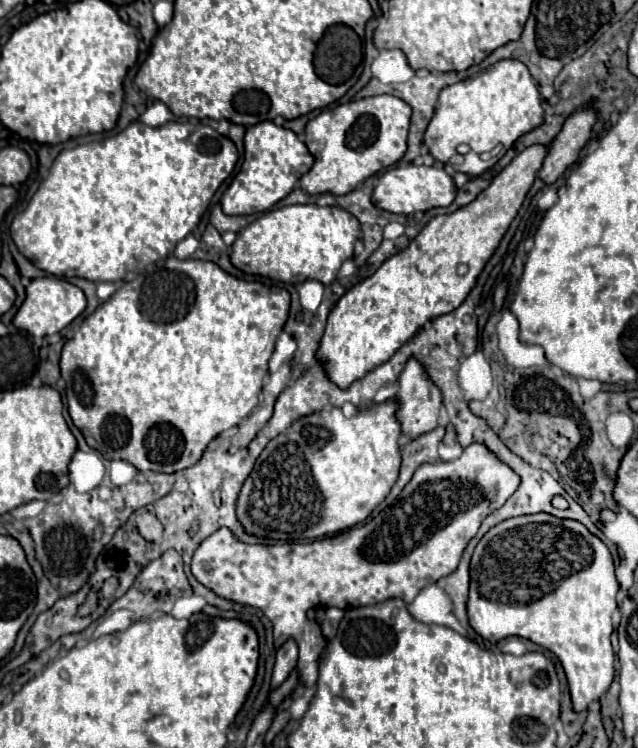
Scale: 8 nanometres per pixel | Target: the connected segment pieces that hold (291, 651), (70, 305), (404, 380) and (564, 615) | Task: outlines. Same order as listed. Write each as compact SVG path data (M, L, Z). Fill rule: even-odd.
M288 639L288 643L284 643L278 653L276 653L276 667L274 667L274 675L272 675L272 689L278 687L288 673L296 667L296 643L292 643L292 639Z
M42 277L42 279L30 281L30 285L26 287L26 299L24 299L22 307L18 309L12 323L18 329L28 331L30 335L44 337L44 335L52 335L52 333L58 333L60 329L64 329L84 309L86 309L86 297L84 297L82 289L78 289L76 285L72 285L64 279L58 279L58 277Z
M408 359L398 381L400 381L400 391L398 391L396 399L400 403L398 421L402 425L402 431L410 439L414 439L426 431L432 431L438 425L438 413L442 407L442 391L436 387L436 383L432 383L432 377L428 375L424 363L420 363L418 359Z
M536 513L536 515L522 515L522 517L512 517L506 519L502 523L498 523L496 527L492 527L476 545L474 555L472 555L472 563L470 563L470 599L468 599L468 619L470 625L474 627L474 631L478 635L482 635L486 641L490 643L498 643L500 639L506 639L510 635L520 635L524 639L530 639L546 649L550 649L562 663L564 673L568 677L568 685L570 685L570 695L572 695L572 705L574 711L584 711L594 699L602 697L612 679L614 679L614 649L610 643L610 635L612 635L612 613L618 607L616 603L616 593L618 593L618 579L614 575L614 563L612 563L612 555L608 551L608 547L596 537L592 535L582 523L578 521L570 521L570 519L558 519L552 517L548 513Z

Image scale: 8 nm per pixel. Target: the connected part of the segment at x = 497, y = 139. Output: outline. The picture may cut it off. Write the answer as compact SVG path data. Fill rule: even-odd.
M504 59L482 70L474 76L448 85L440 91L434 117L424 133L424 145L430 155L446 165L446 161L456 153L456 147L466 143L474 153L464 157L464 163L456 171L466 173L468 177L478 177L490 169L518 137L532 131L544 121L542 101L538 85L528 73L526 65L516 59ZM488 151L490 159L480 159L480 153Z

